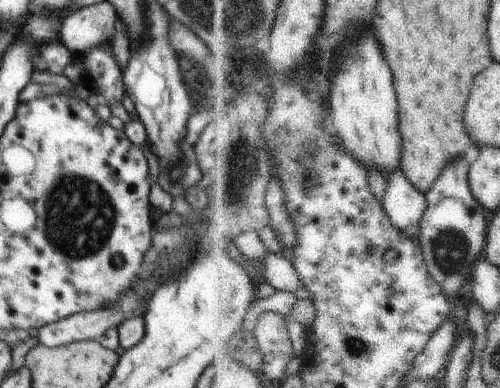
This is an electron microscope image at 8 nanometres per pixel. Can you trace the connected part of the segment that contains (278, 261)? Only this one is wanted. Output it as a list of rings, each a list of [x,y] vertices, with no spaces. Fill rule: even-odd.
[[[275,252],[267,254],[267,268],[263,280],[269,282],[276,290],[293,293],[304,287],[294,262]]]

